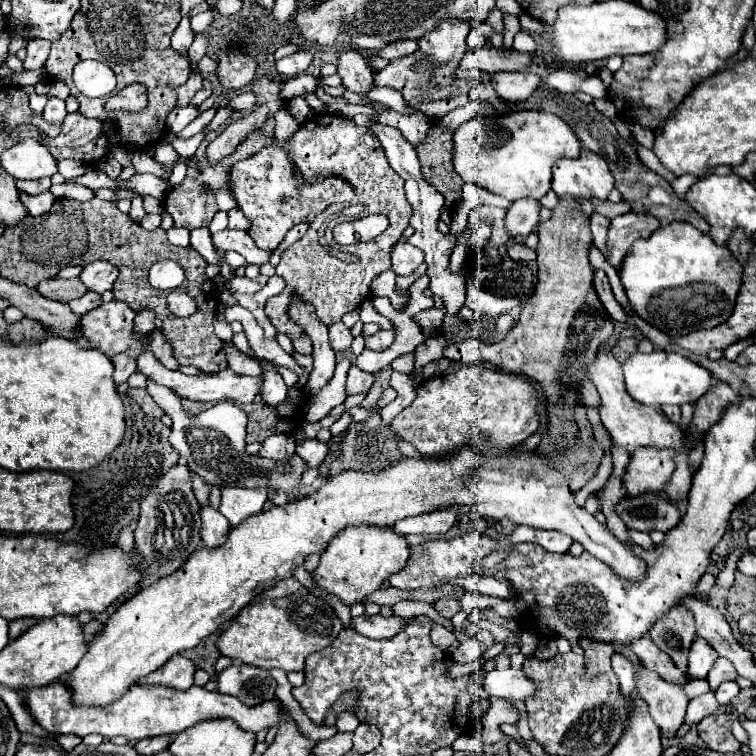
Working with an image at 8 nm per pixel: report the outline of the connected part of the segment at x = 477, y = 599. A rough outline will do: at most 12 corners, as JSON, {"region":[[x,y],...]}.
{"region":[[466,592],[458,598],[466,614],[476,608],[490,608],[500,598],[480,592]]}

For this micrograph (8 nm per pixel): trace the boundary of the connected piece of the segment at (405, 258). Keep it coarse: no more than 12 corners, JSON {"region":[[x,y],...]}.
{"region":[[398,242],[392,248],[392,270],[410,276],[424,262],[424,254]]}

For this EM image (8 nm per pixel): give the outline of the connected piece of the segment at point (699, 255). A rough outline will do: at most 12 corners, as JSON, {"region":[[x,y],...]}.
{"region":[[680,222],[630,248],[632,310],[672,338],[724,324],[742,264]]}

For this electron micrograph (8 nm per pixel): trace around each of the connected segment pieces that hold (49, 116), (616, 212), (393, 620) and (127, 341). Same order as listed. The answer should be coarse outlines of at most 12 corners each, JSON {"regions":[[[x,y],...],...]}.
{"regions":[[[50,98],[44,120],[62,124],[66,118],[64,100]],[[596,200],[594,212],[606,218],[616,218],[630,212],[628,202],[612,204]],[[358,616],[352,628],[372,640],[394,638],[410,620]],[[112,300],[82,314],[72,342],[108,358],[150,350],[166,368],[178,362],[160,328],[134,332],[134,310]]]}

